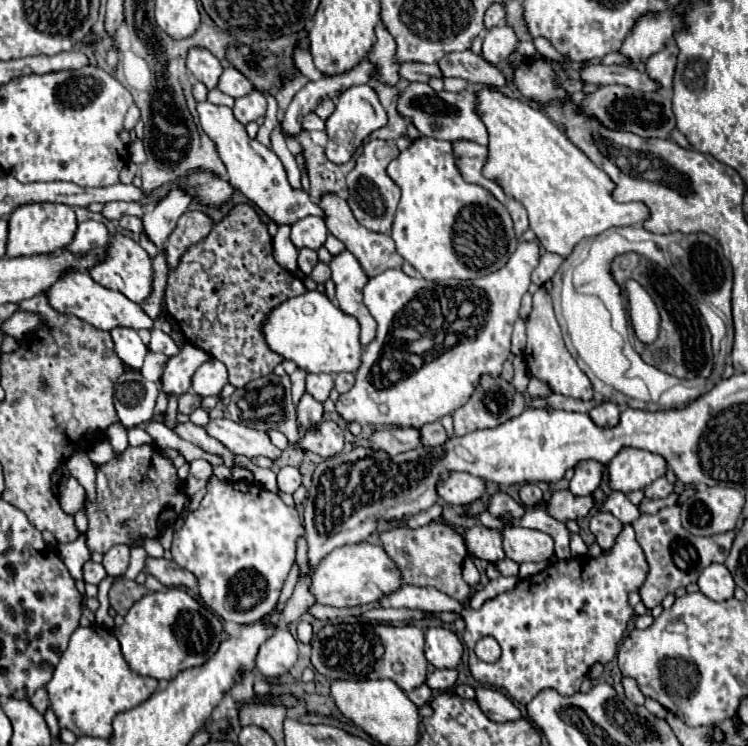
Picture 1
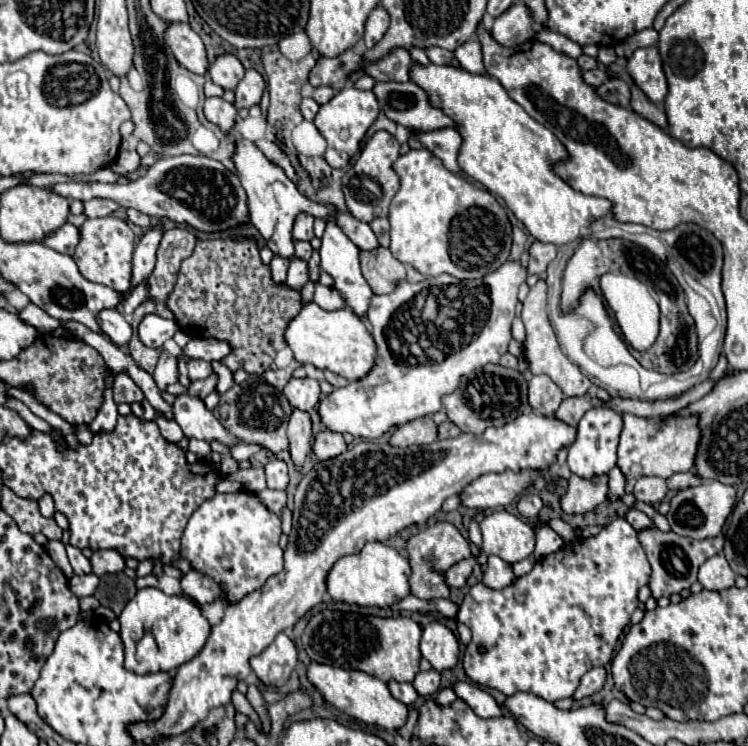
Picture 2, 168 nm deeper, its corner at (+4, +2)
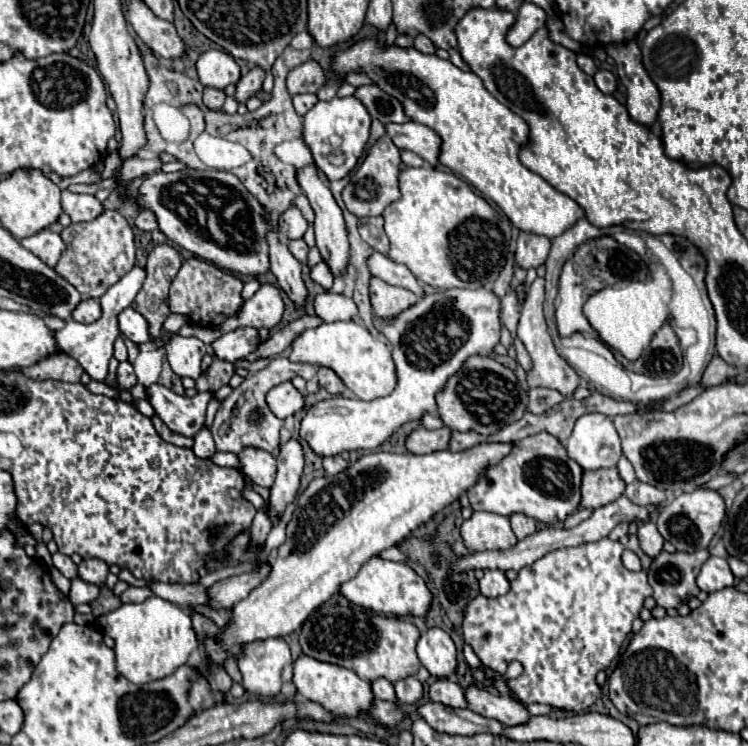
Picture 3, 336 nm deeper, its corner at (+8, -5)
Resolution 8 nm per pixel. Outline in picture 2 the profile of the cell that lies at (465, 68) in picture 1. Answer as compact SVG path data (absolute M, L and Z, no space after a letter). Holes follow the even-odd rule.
M428 47L428 49L426 49L426 55L428 55L428 59L430 59L434 65L452 65L452 63L454 63L454 53L448 51L448 49Z

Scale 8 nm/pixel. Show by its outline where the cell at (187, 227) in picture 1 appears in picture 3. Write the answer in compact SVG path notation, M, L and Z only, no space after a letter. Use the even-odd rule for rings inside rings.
M160 244L148 254L146 280L134 298L132 308L146 318L152 340L162 338L162 324L170 314L168 288L180 266L180 254L168 244Z

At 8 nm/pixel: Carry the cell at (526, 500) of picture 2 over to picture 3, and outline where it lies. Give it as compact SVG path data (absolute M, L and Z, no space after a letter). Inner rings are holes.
M512 514L510 516L510 524L512 524L514 534L518 536L518 540L522 540L522 538L526 538L526 536L536 532L536 522L532 518L524 516L524 514Z

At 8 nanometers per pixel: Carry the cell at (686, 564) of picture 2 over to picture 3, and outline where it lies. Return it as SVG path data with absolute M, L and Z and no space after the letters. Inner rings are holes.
M698 550L692 554L684 552L662 552L652 560L648 582L654 590L654 600L662 608L676 608L690 596L698 596L696 576L700 566L708 560L708 550Z

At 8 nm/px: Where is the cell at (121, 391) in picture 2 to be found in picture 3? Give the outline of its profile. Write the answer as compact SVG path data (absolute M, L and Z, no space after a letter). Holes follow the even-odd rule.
M120 362L118 366L118 372L116 372L116 378L118 378L118 384L120 388L124 390L130 390L134 384L136 384L136 374L134 374L134 368L130 362Z

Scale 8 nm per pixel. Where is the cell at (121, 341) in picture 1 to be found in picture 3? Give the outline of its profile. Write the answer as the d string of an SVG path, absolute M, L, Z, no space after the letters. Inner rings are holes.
M94 298L82 300L82 304L78 304L78 308L74 308L74 312L72 312L72 320L84 322L84 324L94 322L100 316L102 316L102 308L100 308L98 300L94 300Z

